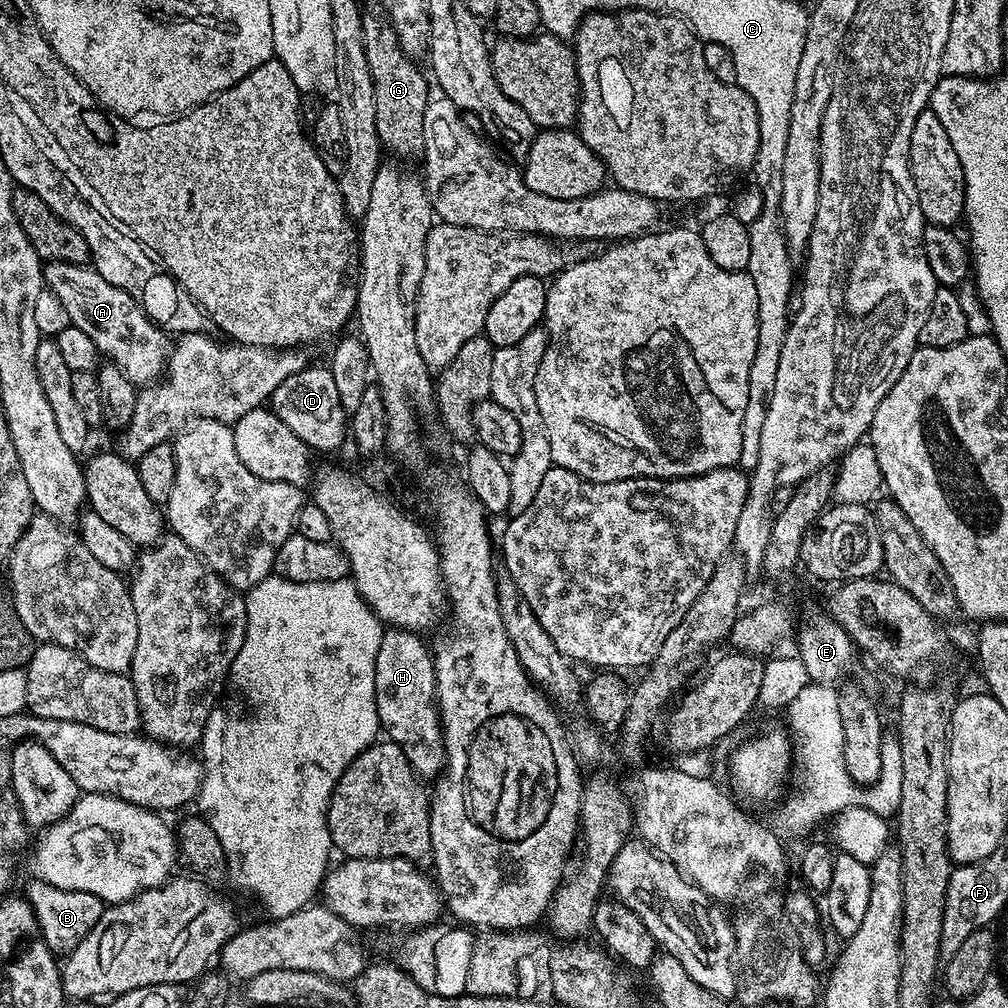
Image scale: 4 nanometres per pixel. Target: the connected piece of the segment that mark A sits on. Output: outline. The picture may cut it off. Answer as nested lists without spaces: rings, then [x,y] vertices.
[[[61,260],[44,264],[44,282],[47,291],[58,294],[62,306],[66,306],[72,327],[90,334],[101,355],[120,367],[130,382],[147,386],[161,379],[170,355],[170,340],[144,313],[137,297],[125,288],[106,282],[106,278],[91,266],[67,264]]]

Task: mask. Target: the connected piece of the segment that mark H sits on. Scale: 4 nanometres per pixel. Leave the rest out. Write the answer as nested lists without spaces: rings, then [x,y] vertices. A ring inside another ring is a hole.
[[[389,627],[385,631],[374,670],[376,709],[383,735],[404,751],[417,776],[436,778],[446,763],[444,733],[436,702],[434,656],[420,640],[423,639],[417,633],[405,632],[403,628]]]

